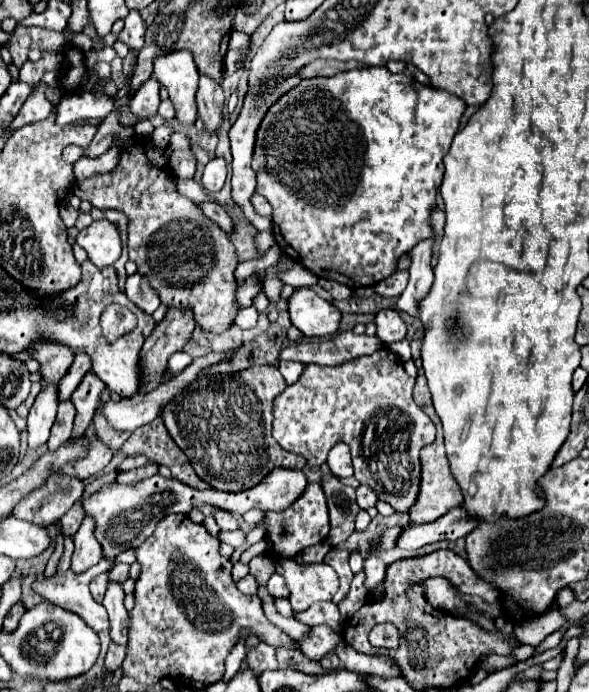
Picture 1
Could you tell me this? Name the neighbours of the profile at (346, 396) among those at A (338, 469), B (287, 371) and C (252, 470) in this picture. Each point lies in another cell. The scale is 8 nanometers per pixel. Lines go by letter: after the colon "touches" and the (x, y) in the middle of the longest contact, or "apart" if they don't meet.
A: touches (349, 451)
B: touches (298, 377)
C: touches (272, 431)

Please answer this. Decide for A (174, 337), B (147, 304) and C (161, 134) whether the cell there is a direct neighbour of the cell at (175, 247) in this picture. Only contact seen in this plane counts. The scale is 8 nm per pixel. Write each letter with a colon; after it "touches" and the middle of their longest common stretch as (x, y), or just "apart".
A: touches (185, 310)
B: touches (150, 285)
C: touches (155, 146)

